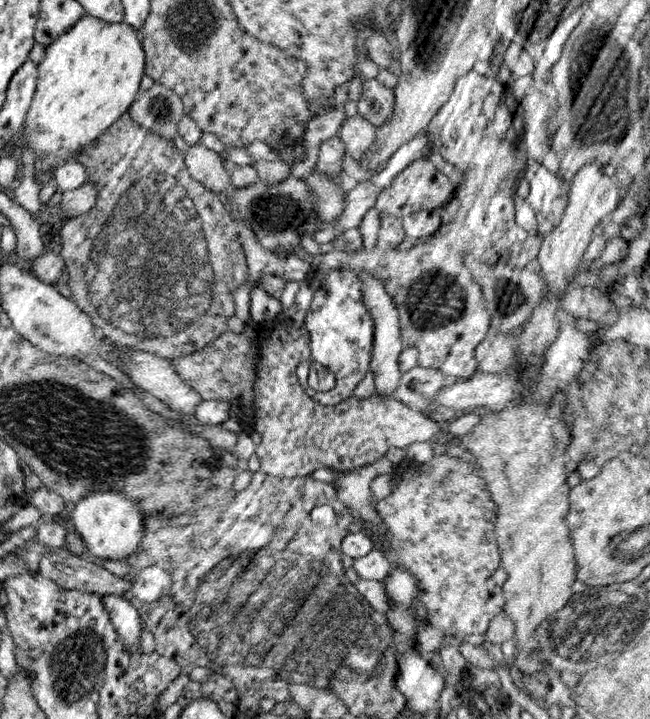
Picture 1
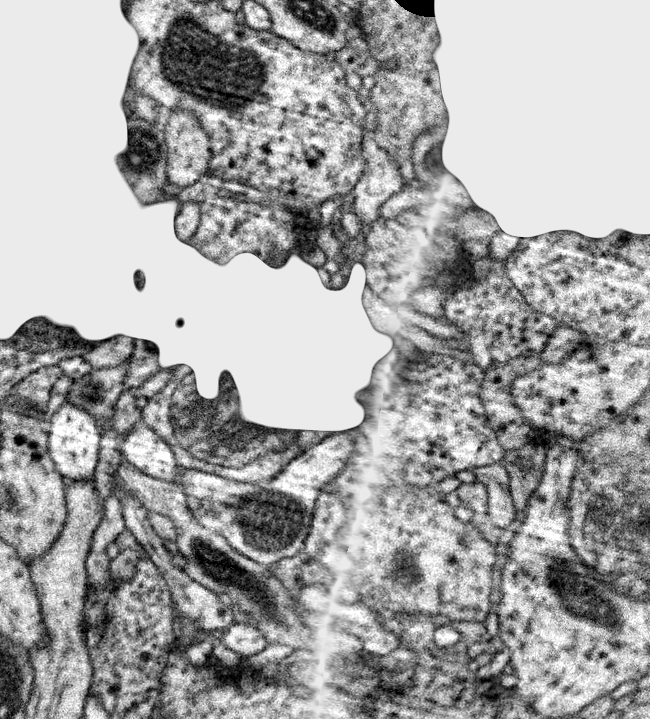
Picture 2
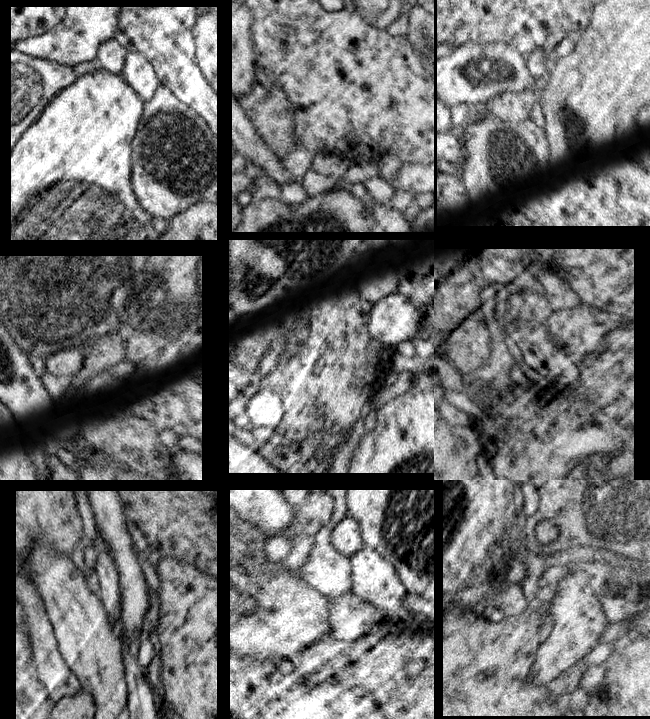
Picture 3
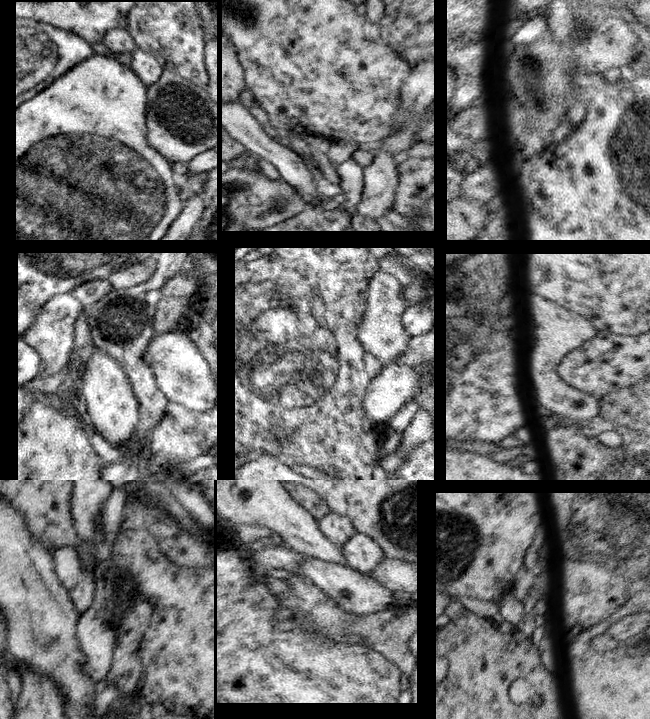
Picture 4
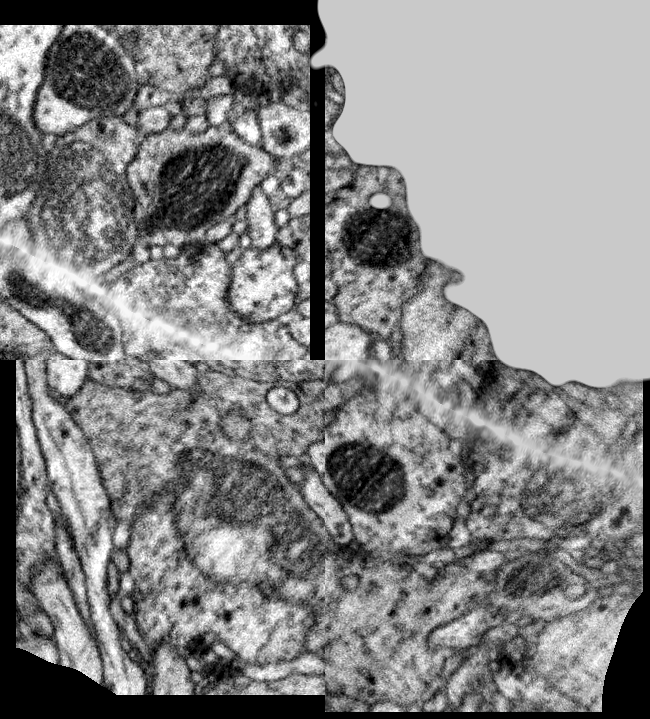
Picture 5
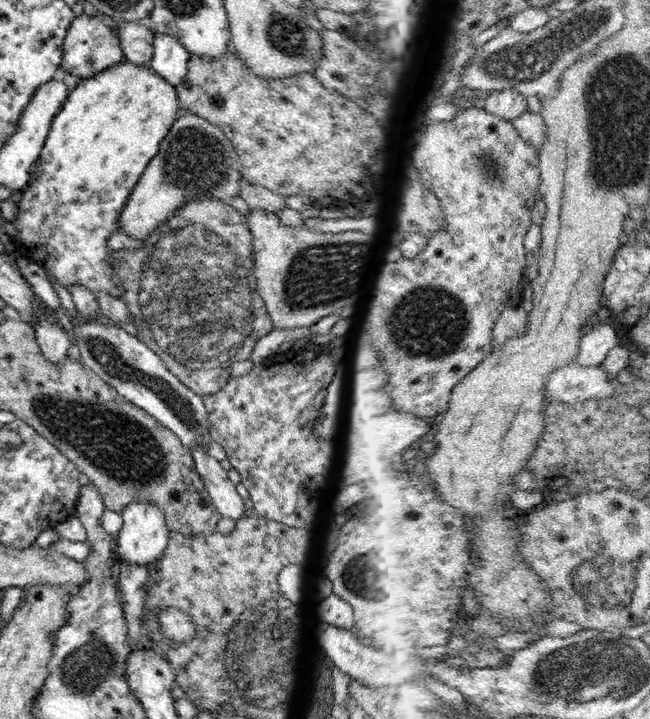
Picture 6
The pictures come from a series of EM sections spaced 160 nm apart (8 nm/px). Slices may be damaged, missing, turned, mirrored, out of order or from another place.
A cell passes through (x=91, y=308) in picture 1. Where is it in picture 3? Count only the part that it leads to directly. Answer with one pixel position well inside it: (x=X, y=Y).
(x=161, y=334)

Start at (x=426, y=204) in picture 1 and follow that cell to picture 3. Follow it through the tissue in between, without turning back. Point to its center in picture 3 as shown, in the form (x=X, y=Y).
(x=449, y=192)

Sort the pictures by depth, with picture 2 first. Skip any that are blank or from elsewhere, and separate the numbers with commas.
2, 4, 3, 5, 6, 1

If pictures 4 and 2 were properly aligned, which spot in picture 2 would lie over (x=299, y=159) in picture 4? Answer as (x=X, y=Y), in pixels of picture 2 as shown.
(x=274, y=232)

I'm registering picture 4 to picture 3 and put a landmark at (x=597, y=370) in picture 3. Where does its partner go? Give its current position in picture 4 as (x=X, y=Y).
(x=635, y=391)

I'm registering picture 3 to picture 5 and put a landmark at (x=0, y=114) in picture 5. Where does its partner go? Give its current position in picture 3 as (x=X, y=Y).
(x=87, y=204)

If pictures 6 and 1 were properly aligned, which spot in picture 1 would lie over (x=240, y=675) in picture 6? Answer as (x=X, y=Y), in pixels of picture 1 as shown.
(x=204, y=617)

